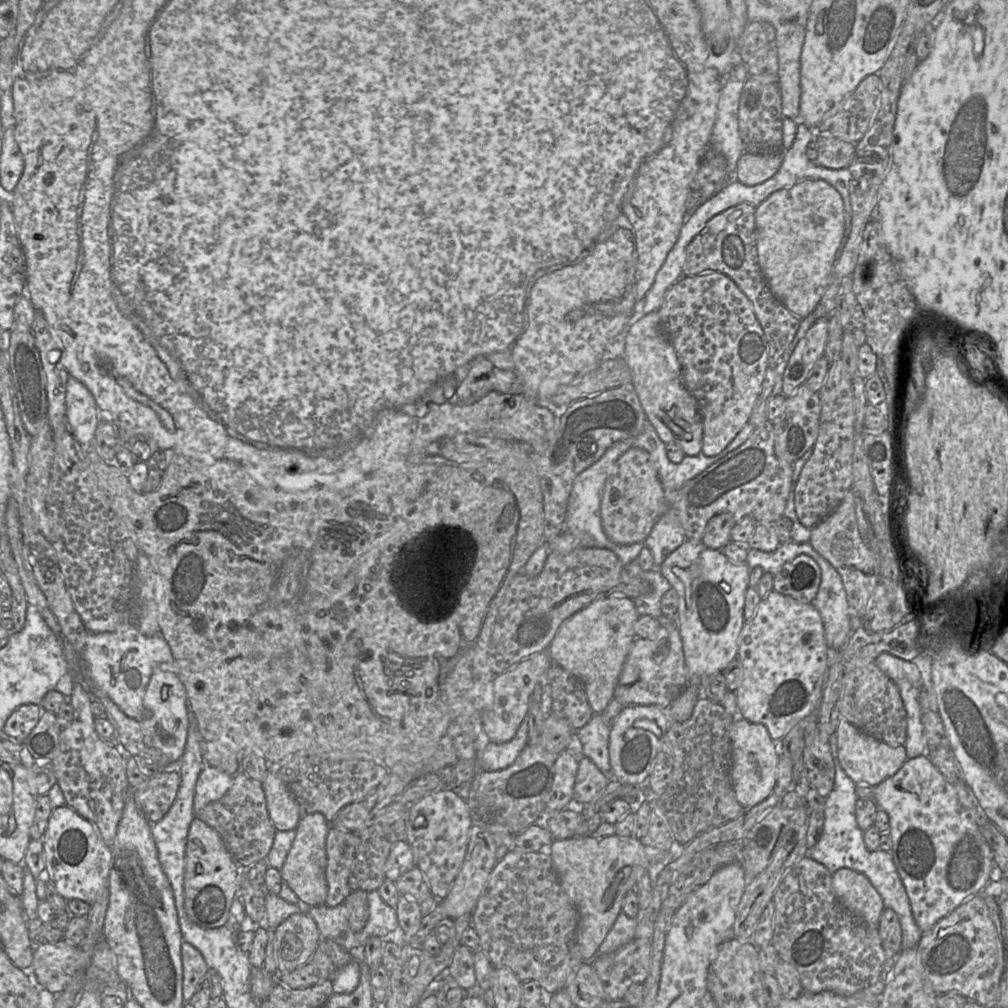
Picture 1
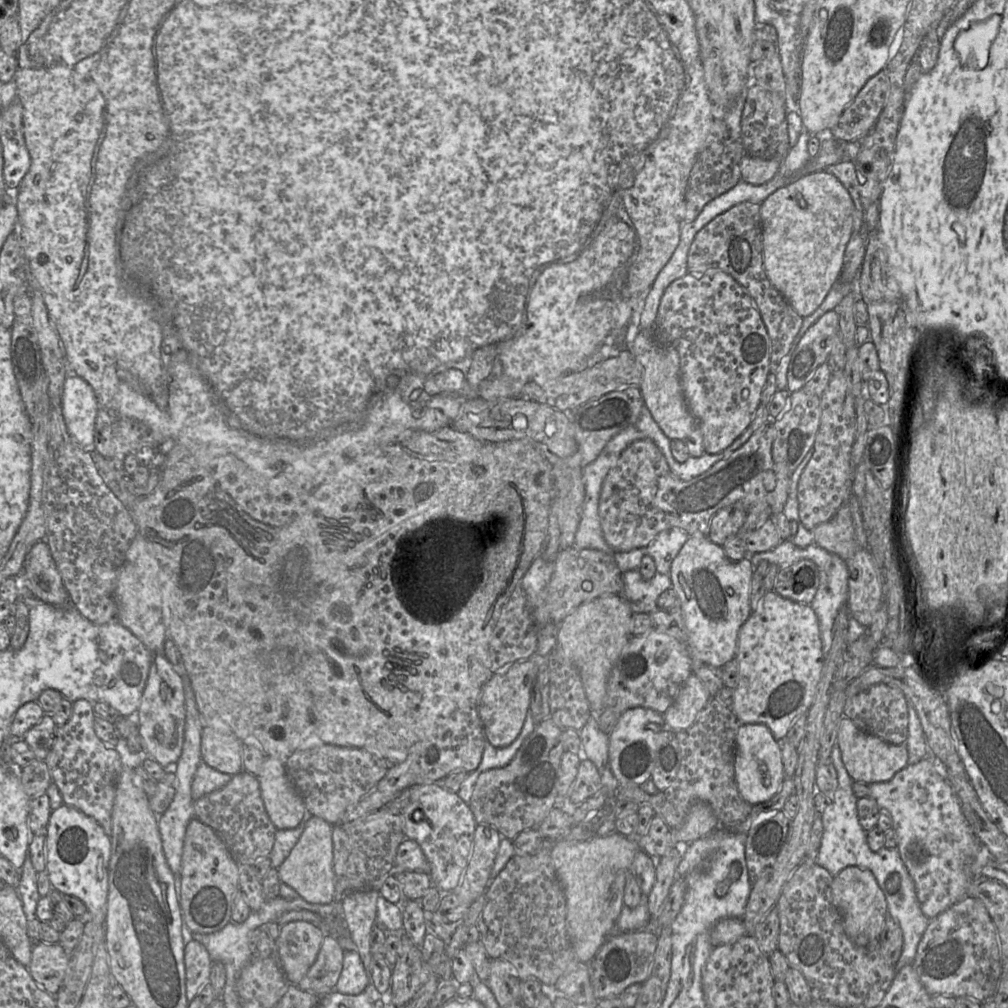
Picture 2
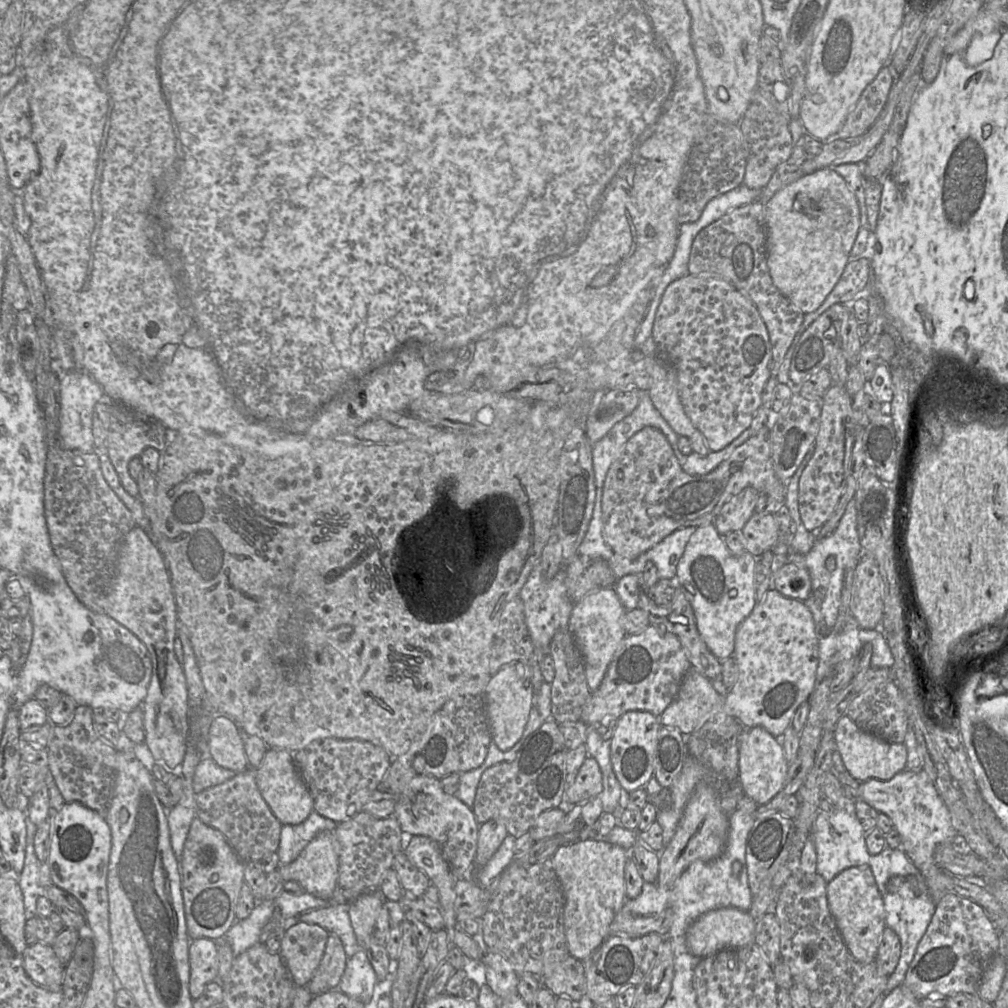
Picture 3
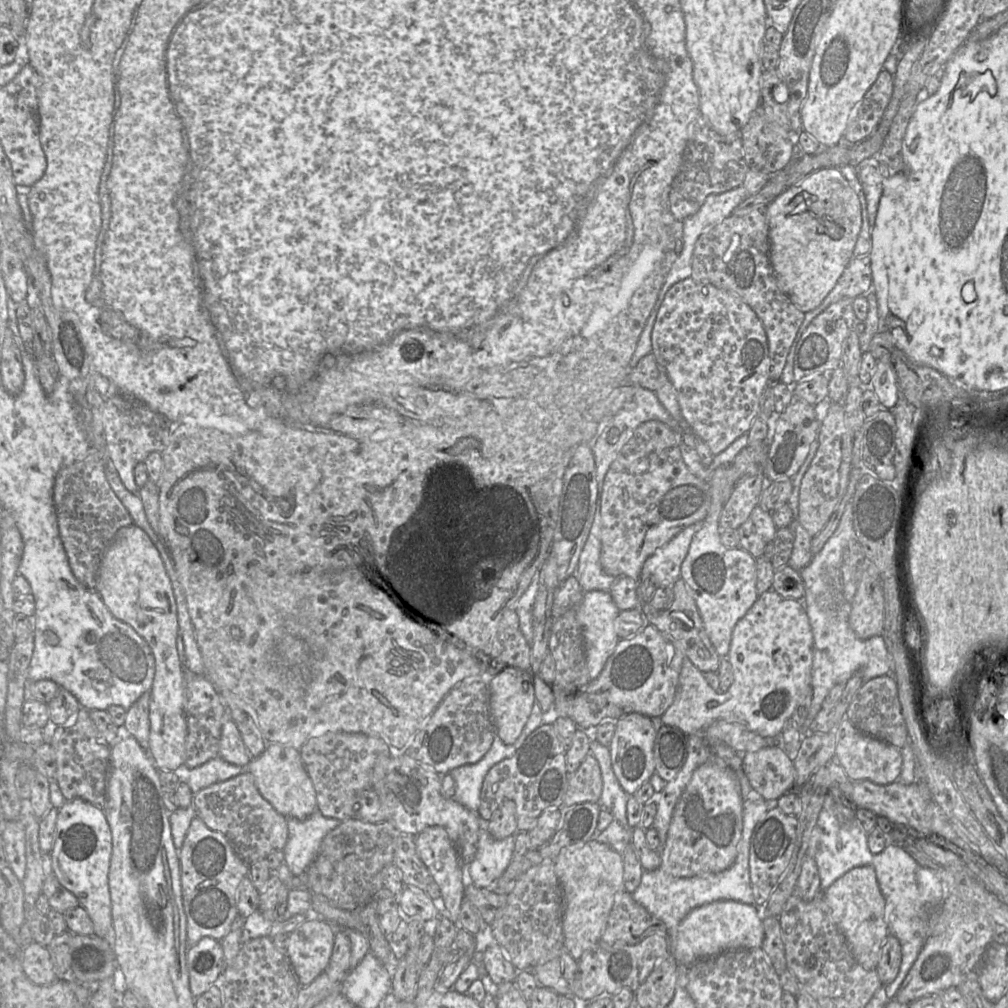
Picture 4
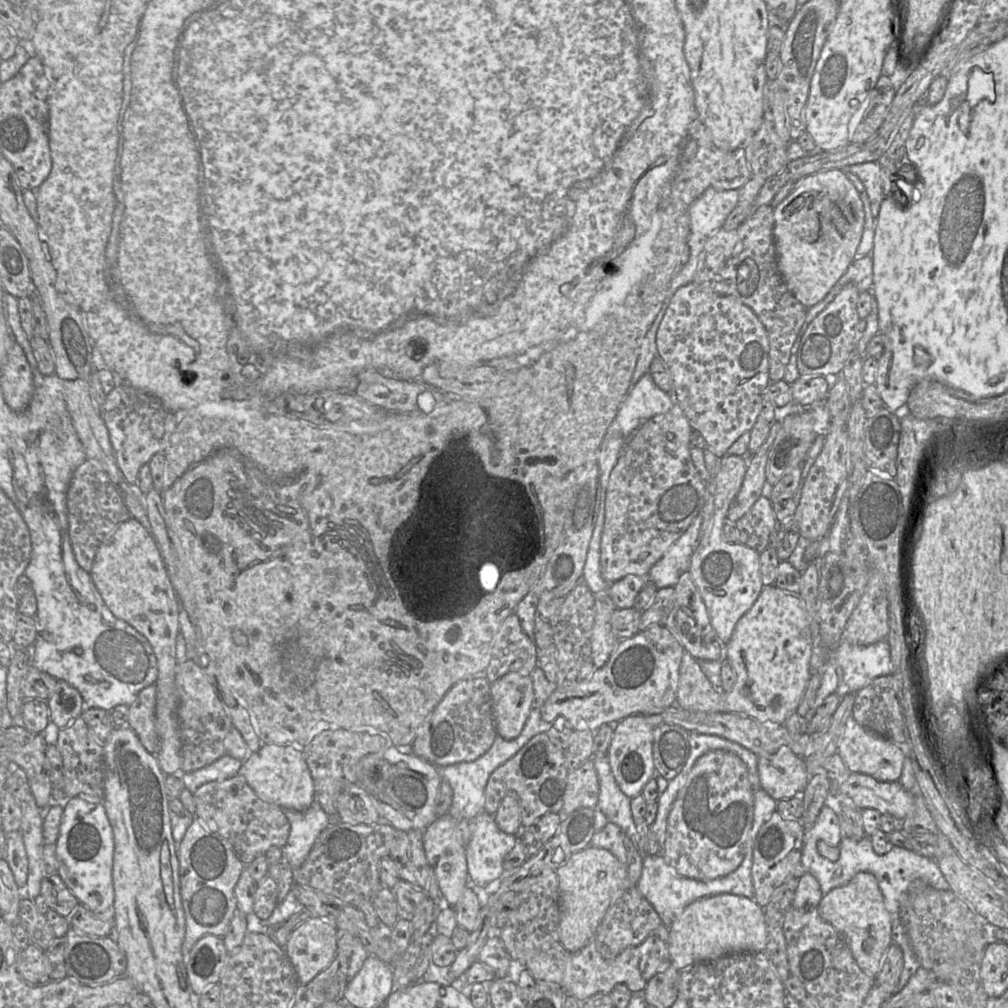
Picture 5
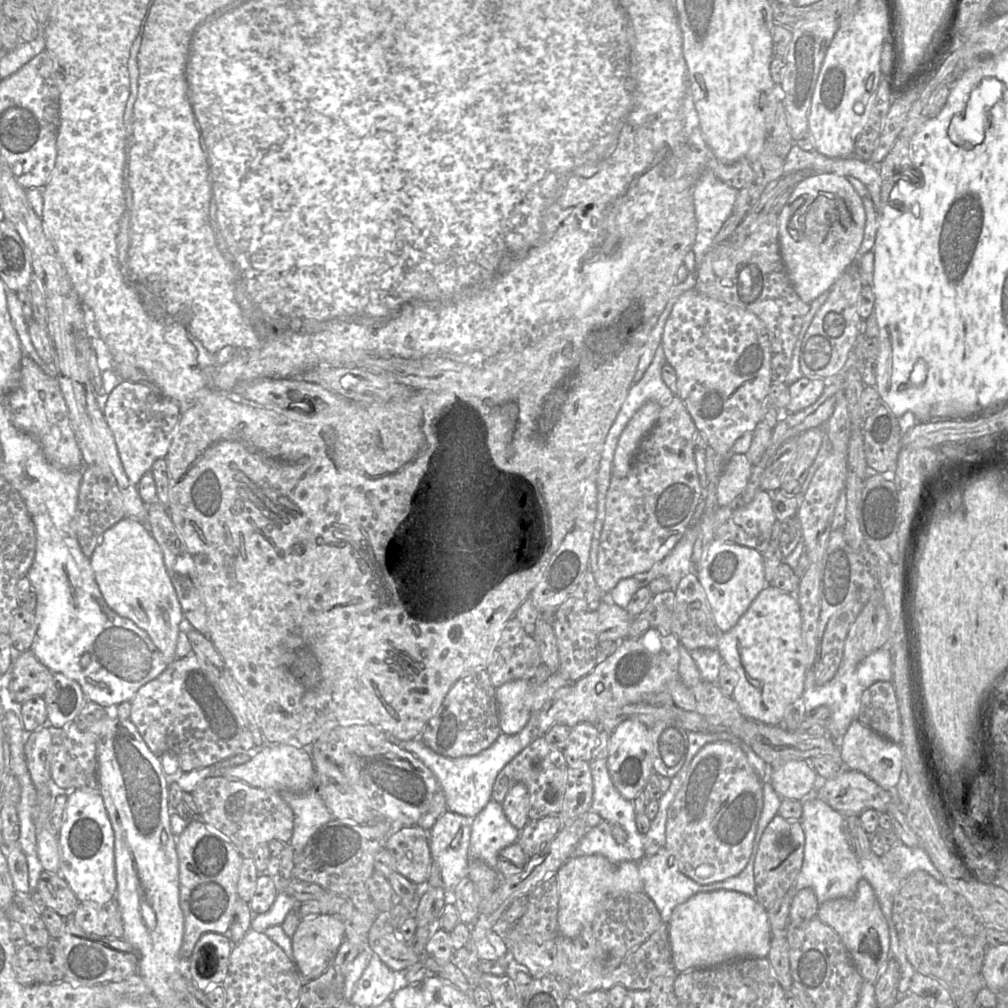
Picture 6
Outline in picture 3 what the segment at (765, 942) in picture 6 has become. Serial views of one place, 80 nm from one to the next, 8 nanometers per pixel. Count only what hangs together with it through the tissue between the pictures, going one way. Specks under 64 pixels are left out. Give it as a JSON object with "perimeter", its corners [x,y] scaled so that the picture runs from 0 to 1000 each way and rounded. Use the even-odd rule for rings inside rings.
{"perimeter":[[[728,900],[704,903],[682,923],[682,938],[687,947],[698,950],[718,940],[749,936],[750,914],[742,904]]]}

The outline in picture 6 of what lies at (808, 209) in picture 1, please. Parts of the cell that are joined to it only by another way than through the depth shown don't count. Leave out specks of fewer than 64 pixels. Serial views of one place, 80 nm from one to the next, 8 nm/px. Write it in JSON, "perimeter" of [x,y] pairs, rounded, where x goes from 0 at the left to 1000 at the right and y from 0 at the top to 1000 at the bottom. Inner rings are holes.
{"perimeter":[[[827,172],[803,173],[785,188],[783,197],[772,212],[773,245],[785,281],[799,301],[805,302],[822,289],[839,266],[850,259],[858,222],[857,203],[839,176]]]}

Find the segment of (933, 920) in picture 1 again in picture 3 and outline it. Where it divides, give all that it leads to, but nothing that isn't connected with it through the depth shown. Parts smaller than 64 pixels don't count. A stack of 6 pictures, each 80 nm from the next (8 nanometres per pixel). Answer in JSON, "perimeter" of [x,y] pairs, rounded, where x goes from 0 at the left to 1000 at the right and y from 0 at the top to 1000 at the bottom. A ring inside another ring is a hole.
{"perimeter":[[[917,763],[897,765],[881,775],[862,773],[855,776],[854,793],[868,802],[872,807],[882,810],[894,828],[895,843],[917,869],[923,888],[928,897],[934,888],[929,868],[933,861],[927,853],[927,844],[934,836],[943,836],[949,829],[944,811],[938,798]]]}

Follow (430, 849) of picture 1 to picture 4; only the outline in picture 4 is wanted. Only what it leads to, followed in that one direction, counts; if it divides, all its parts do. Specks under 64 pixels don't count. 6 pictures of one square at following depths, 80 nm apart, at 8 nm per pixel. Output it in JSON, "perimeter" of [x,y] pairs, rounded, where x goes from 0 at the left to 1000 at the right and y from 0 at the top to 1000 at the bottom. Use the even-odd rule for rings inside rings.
{"perimeter":[[[401,747],[394,750],[377,748],[369,765],[369,783],[375,788],[381,800],[384,813],[387,813],[398,827],[413,829],[425,819],[438,819],[450,837],[458,858],[465,858],[473,844],[476,821],[482,815],[473,807],[463,803],[449,792],[442,792],[438,788],[438,770]]]}

